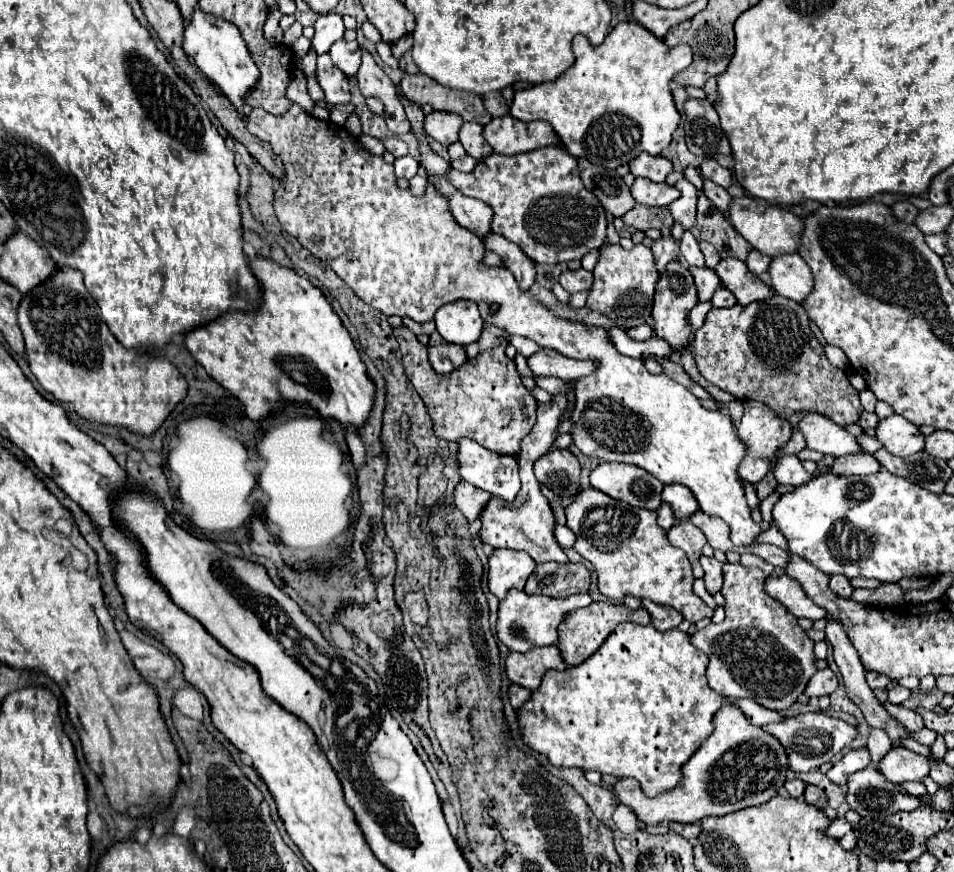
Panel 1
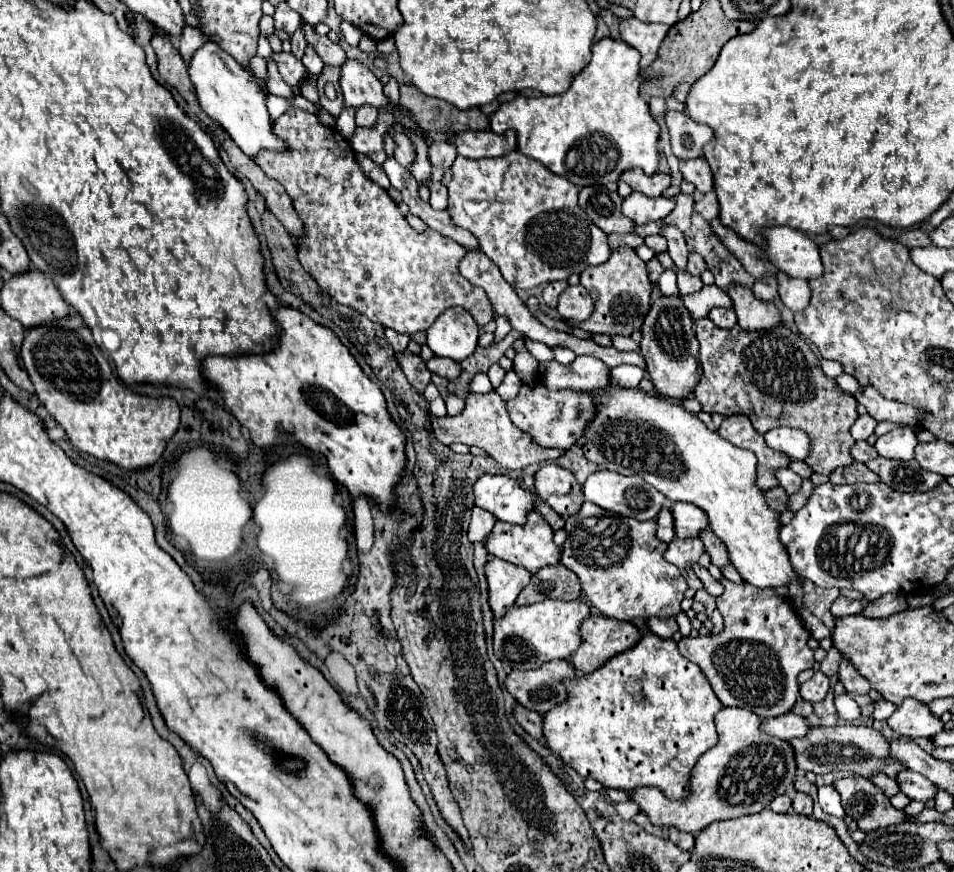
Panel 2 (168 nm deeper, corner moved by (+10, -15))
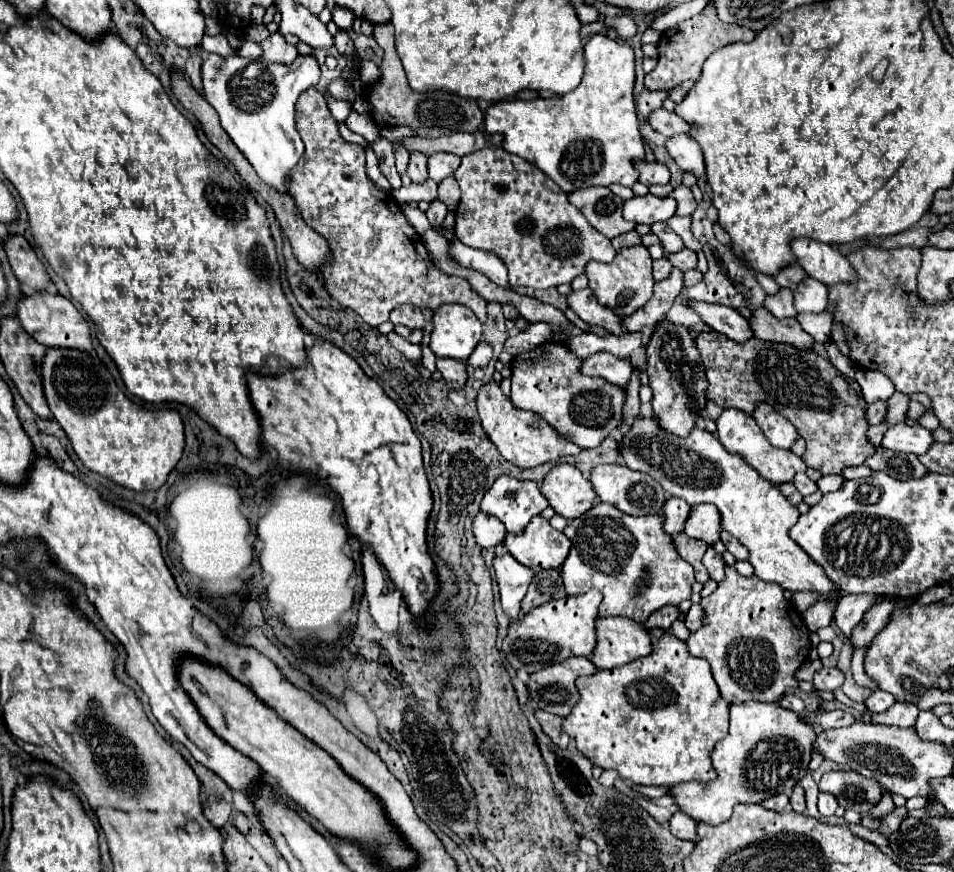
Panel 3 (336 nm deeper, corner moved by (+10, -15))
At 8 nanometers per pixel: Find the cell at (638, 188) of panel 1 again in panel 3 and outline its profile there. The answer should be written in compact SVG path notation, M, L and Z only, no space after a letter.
M647 193L643 197L633 197L633 199L625 201L623 217L627 221L653 225L657 221L667 221L671 215L675 215L675 209L677 209L675 199L671 199L671 197L659 199L651 193Z

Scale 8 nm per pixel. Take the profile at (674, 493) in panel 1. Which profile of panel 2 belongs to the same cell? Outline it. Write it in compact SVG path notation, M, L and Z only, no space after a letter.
M675 503L673 515L675 515L675 535L679 539L697 537L709 523L709 517L705 515L705 511L701 511L693 503Z

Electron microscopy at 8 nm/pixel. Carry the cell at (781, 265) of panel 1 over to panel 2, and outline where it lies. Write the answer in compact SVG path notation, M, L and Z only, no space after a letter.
M785 273L777 275L779 297L791 311L803 311L811 301L811 287L805 279L793 279Z

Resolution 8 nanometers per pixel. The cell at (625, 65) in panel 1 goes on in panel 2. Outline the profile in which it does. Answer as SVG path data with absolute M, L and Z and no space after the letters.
M603 37L591 47L593 57L589 65L573 79L571 87L563 95L543 95L543 97L517 97L501 107L489 117L491 131L505 133L513 129L517 133L517 151L539 161L551 173L561 175L575 183L577 187L587 185L607 185L609 181L619 181L621 173L627 169L641 167L645 173L657 171L659 163L659 125L649 113L649 105L639 95L639 51L611 37Z

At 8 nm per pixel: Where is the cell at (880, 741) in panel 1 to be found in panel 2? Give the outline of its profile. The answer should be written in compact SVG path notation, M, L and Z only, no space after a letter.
M875 775L875 777L871 777L871 781L877 783L877 787L881 787L887 797L893 797L893 795L899 793L897 781L895 781L895 779L889 779L887 775Z

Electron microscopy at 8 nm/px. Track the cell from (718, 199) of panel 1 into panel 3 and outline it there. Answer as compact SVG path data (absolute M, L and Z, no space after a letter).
M791 263L791 265L783 267L779 273L771 275L771 277L773 277L781 287L795 289L795 287L797 287L797 283L799 283L803 277L807 277L807 273L805 273L801 267L797 267L797 263Z

